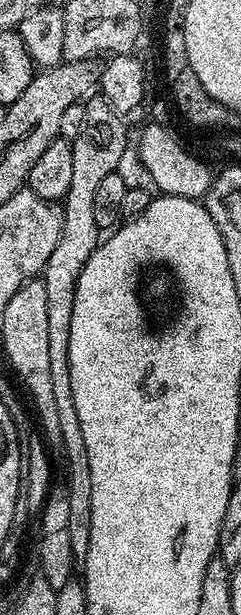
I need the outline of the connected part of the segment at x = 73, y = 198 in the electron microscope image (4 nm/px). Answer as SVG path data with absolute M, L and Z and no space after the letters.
M92 98L84 104L82 130L71 141L74 167L70 170L70 190L62 201L62 234L42 273L46 286L46 330L50 334L50 378L54 381L54 406L58 406L59 447L64 448L64 460L68 463L68 513L62 524L68 529L70 546L74 546L74 554L80 562L86 558L90 542L92 487L90 454L86 454L86 438L82 438L82 426L78 426L78 410L74 410L74 394L70 386L70 318L74 314L78 274L82 274L82 266L86 266L90 254L102 239L102 229L94 222L94 198L98 195L98 186L106 179L106 174L117 171L122 152L130 146L124 120L125 117L102 98Z

